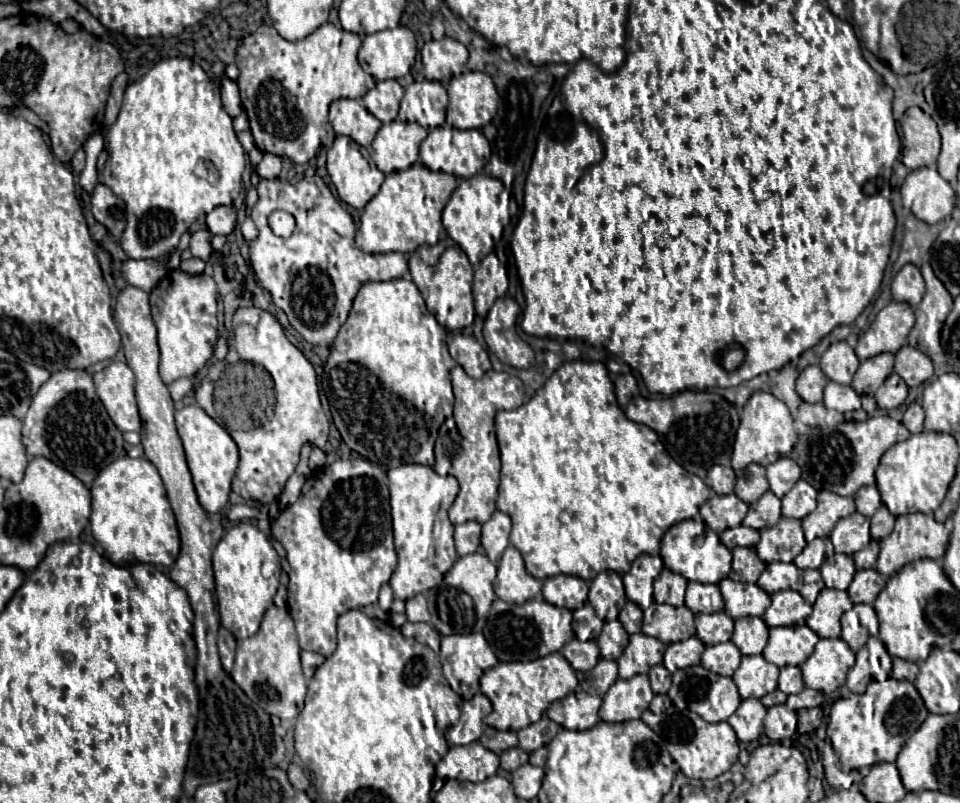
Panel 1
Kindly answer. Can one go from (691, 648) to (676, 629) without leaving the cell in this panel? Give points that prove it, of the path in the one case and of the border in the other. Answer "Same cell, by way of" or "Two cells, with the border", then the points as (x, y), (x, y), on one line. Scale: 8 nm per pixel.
Two cells, with the border (667, 646), (678, 641), (685, 641), (687, 638), (695, 636)

